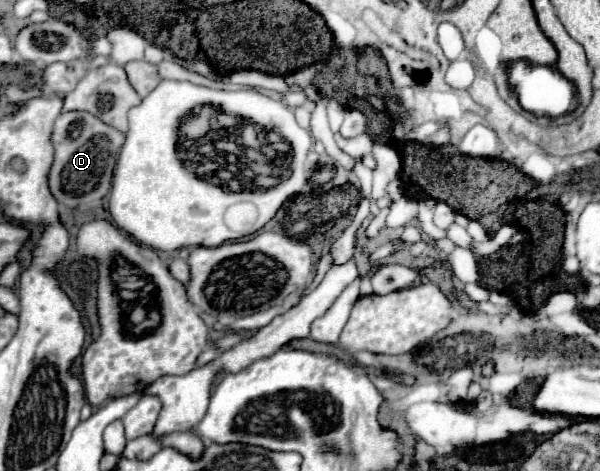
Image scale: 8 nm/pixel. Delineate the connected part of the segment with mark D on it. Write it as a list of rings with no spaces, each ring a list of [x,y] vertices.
[[[68,111],[62,113],[52,131],[52,143],[56,149],[54,165],[50,169],[50,191],[58,199],[58,203],[66,207],[78,207],[82,203],[90,203],[102,199],[110,191],[112,171],[118,159],[118,151],[126,135],[90,115],[86,111]]]

